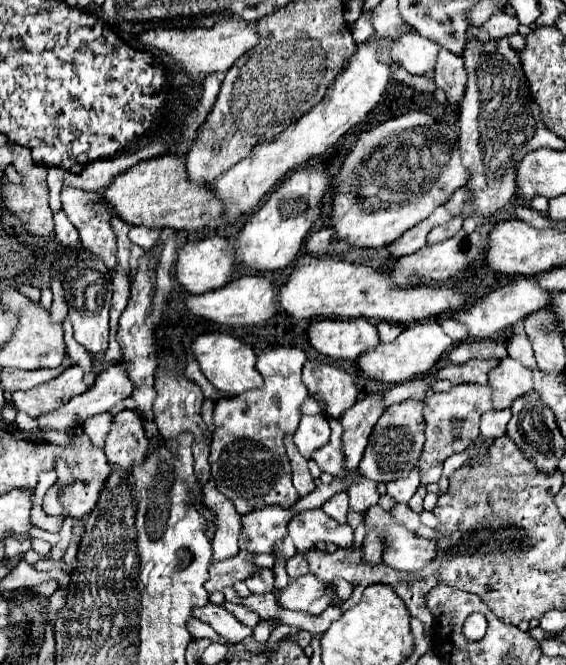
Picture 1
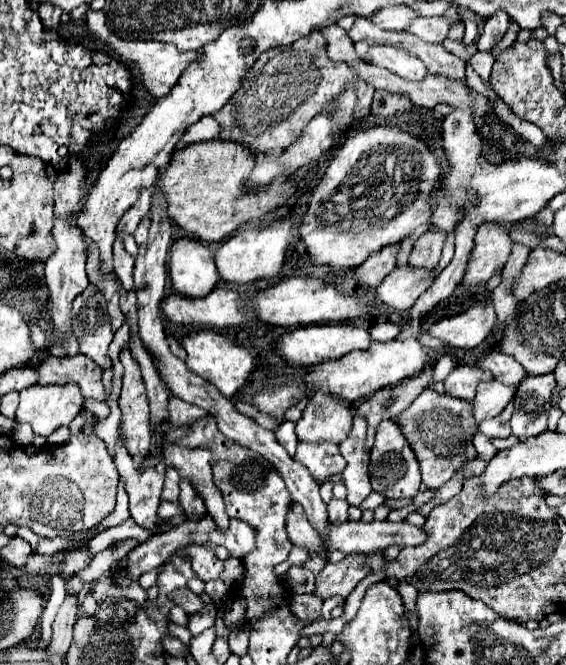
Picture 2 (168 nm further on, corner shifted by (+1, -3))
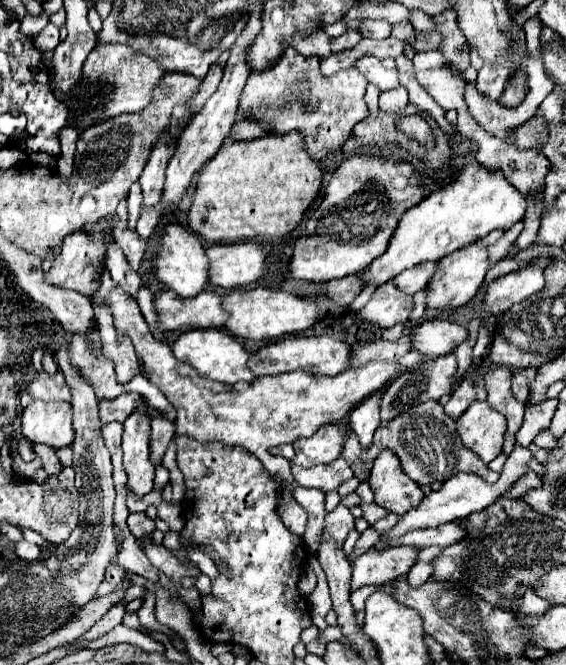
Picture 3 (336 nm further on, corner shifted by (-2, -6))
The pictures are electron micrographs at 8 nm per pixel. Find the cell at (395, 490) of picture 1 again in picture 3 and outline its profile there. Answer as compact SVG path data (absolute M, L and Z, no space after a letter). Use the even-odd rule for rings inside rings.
M371 526L368 527L357 540L353 553L348 557L349 562L352 564L359 556L372 548L380 539L380 534Z

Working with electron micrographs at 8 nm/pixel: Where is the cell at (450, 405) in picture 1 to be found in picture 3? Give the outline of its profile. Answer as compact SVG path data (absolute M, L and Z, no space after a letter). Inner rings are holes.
M427 400L421 406L415 406L407 414L399 414L399 418L393 418L391 422L377 428L373 444L367 452L361 452L357 436L347 428L347 440L343 446L341 456L347 460L347 464L355 470L355 476L359 480L369 478L369 470L373 466L373 460L379 456L381 450L391 448L399 458L401 466L407 476L411 476L417 484L433 484L433 482L447 482L447 478L455 476L457 472L471 472L481 476L487 482L495 482L499 478L497 472L491 472L475 452L471 452L467 446L461 444L461 438L457 434L457 420L447 416L443 406L437 400Z

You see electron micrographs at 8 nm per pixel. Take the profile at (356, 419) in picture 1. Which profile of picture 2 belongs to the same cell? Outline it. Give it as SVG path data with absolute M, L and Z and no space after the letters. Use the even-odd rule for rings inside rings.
M432 365L424 367L424 371L420 371L418 375L400 381L398 385L390 385L376 391L372 397L360 403L356 415L368 419L368 443L366 443L368 447L372 447L374 443L378 425L386 419L394 419L404 409L408 409L412 401L430 385L430 381L432 381Z

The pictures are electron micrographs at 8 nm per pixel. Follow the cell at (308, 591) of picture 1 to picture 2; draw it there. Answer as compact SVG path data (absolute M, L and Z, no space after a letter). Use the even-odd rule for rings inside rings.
M364 553L346 555L338 563L326 563L326 567L316 577L314 595L322 599L332 595L348 597L366 575L370 575L370 565L366 563Z

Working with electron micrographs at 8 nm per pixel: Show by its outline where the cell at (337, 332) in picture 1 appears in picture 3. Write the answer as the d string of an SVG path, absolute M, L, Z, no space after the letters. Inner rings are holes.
M291 336L291 338L271 342L269 346L261 348L257 354L253 354L249 358L249 368L255 376L273 376L273 374L283 374L283 372L293 372L293 370L335 376L349 368L351 352L353 352L353 348L349 344L335 340L333 336L309 336L309 338Z

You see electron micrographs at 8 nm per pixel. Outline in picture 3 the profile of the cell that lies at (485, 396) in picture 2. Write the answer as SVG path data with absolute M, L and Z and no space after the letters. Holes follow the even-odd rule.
M475 400L469 410L457 418L457 428L463 444L477 452L485 464L501 452L505 418L501 412L487 406L485 400Z

